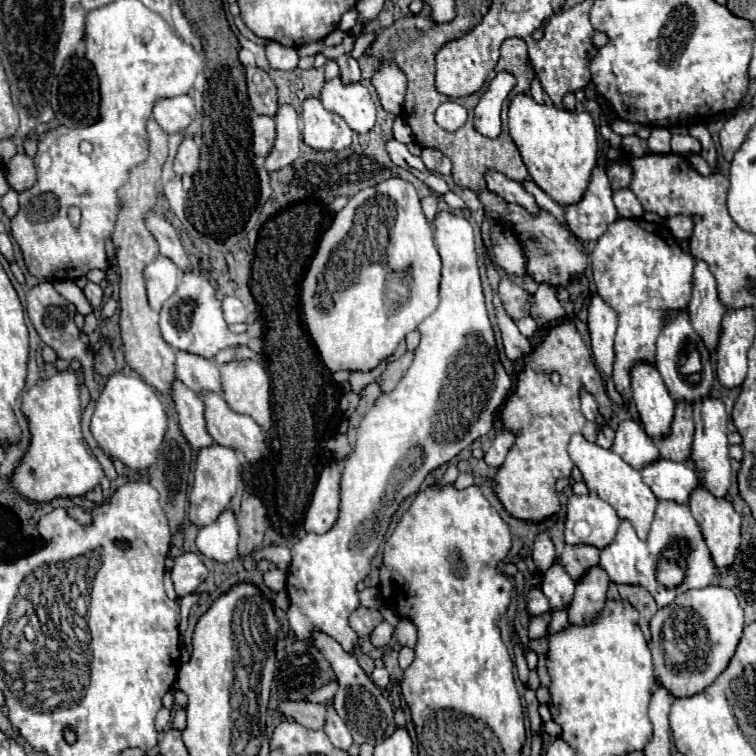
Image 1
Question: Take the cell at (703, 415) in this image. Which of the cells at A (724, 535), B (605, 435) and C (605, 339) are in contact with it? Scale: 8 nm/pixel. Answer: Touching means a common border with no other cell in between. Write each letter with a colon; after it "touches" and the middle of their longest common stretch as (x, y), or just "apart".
A: touches (711, 492)
B: apart
C: apart

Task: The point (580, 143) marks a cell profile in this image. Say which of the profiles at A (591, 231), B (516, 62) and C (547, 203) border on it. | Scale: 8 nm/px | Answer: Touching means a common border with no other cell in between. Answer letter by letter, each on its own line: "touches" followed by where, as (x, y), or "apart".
A: touches (584, 190)
B: touches (519, 94)
C: touches (547, 194)

